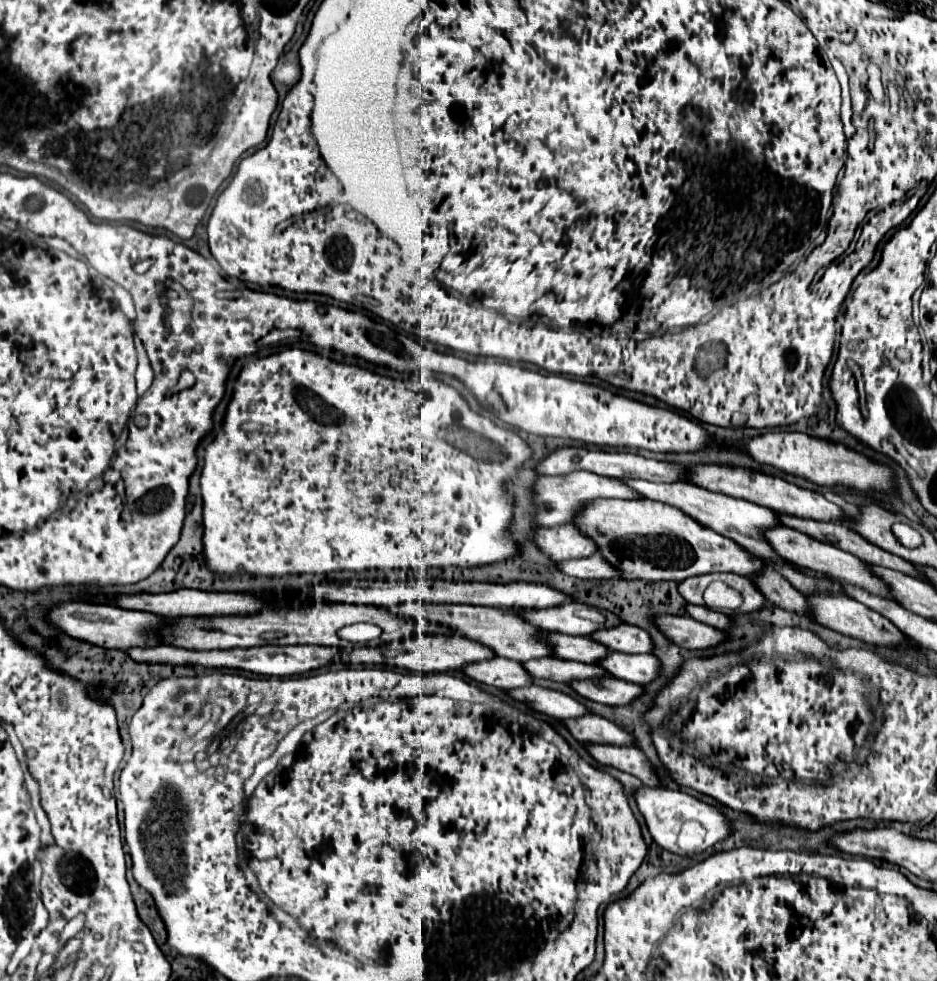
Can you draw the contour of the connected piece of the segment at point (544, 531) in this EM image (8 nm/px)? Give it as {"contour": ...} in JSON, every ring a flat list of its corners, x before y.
{"contour":[[563,524,553,528,539,528,535,532,535,544,553,560,581,560,599,552,593,538,581,532,575,524]]}

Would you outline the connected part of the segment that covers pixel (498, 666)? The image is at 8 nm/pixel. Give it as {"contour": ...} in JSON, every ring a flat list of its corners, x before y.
{"contour":[[493,658,485,660,485,664,469,664,469,668,463,672,477,682,505,690,533,684,533,676,523,668,523,664,509,658]]}

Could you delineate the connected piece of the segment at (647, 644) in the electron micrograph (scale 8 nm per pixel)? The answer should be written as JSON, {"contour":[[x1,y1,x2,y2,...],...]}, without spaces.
{"contour":[[621,624,617,628,609,628,607,632,597,632,597,636,591,638,605,644,611,650,625,654,651,654,655,650,655,642,651,634,631,624]]}

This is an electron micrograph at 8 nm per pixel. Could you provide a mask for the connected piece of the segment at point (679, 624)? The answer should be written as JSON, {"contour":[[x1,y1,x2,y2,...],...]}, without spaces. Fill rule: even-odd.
{"contour":[[657,616,657,624,669,640,687,650,707,650,727,640,727,632,711,628,689,616]]}

